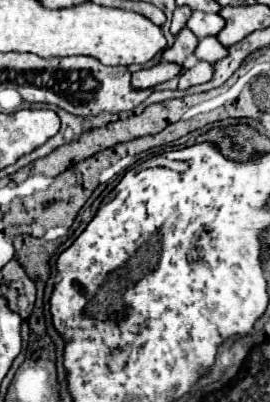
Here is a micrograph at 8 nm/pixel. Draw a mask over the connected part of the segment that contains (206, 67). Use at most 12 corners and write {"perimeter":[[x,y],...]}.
{"perimeter":[[197,61],[179,77],[179,89],[207,83],[213,65]]}

